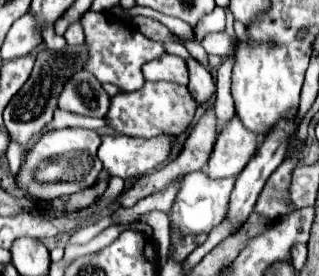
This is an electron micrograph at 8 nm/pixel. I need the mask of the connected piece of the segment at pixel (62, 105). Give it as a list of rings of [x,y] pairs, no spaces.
[[[80,70],[64,84],[58,96],[58,108],[80,116],[106,118],[110,96],[102,90],[102,84],[94,76]]]

